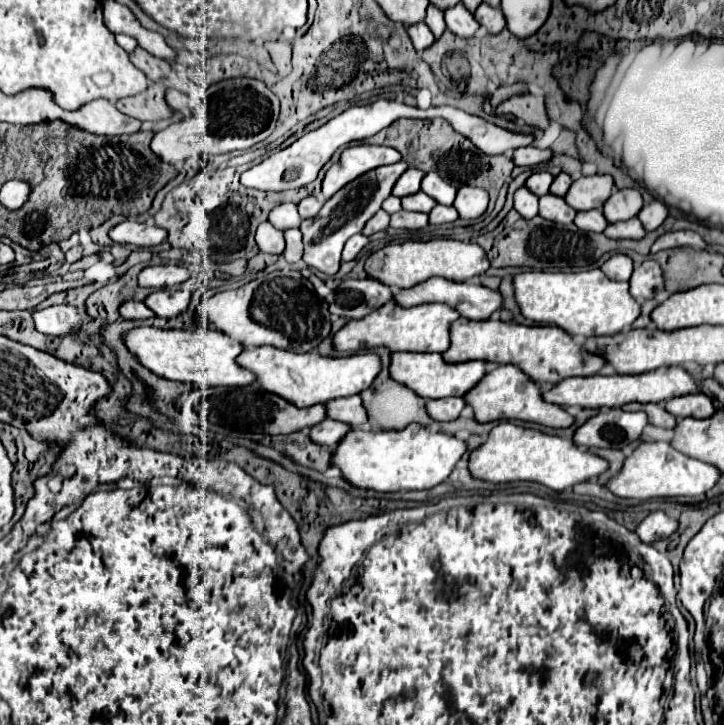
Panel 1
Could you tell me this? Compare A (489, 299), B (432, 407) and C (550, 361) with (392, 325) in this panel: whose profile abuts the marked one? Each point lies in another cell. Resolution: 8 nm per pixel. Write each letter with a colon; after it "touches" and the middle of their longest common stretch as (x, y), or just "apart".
A: touches (427, 303)
B: apart
C: touches (448, 335)

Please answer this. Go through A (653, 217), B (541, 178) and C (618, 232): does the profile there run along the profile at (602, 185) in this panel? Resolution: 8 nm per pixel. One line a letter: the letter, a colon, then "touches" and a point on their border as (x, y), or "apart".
A: apart
B: apart
C: apart

